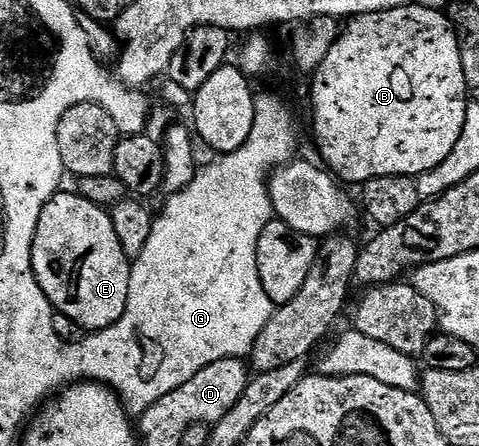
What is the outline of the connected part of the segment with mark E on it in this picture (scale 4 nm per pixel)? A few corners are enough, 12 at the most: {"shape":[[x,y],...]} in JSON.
{"shape":[[76,191],[40,211],[38,285],[82,329],[128,307],[131,258]]}

